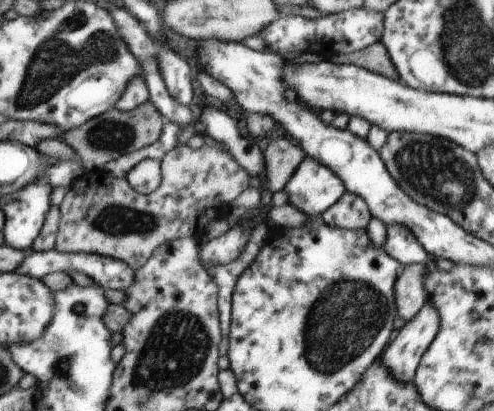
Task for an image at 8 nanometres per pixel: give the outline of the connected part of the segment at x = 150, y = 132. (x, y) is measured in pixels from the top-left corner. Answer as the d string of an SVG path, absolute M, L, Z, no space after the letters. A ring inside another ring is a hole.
M148 101L127 113L119 111L116 107L107 110L105 114L85 122L82 126L63 132L58 140L63 140L77 152L77 157L86 172L100 172L110 161L157 142L164 124L165 120L159 110Z

